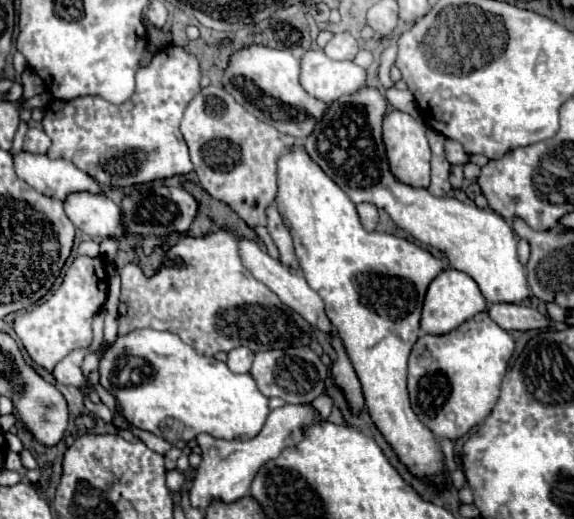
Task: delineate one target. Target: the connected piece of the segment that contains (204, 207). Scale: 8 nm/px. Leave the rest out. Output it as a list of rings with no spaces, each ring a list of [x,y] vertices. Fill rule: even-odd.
[[[183,181],[181,185],[183,185],[183,187],[195,197],[195,201],[199,203],[199,211],[197,211],[197,217],[195,217],[191,229],[189,229],[189,235],[201,237],[201,235],[207,235],[207,233],[211,233],[211,231],[217,231],[217,229],[221,229],[221,227],[229,227],[229,229],[233,229],[239,237],[257,239],[255,231],[251,231],[251,229],[247,227],[247,223],[243,223],[243,219],[239,219],[239,215],[235,215],[235,211],[229,213],[229,207],[223,205],[223,211],[227,211],[227,213],[219,215],[219,205],[211,199],[211,195],[207,195],[207,193],[203,191],[203,187],[199,187],[199,185],[191,183],[191,181]]]

